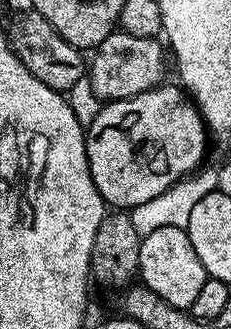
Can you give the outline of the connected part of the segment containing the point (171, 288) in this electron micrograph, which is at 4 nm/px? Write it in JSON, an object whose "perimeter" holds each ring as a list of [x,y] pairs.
{"perimeter":[[[156,228],[156,232],[141,235],[140,260],[137,277],[141,285],[148,287],[160,300],[177,310],[189,311],[192,300],[196,300],[200,288],[204,288],[207,280],[204,264],[200,264],[200,256],[196,256],[196,248],[192,248],[192,240],[183,228]]]}

